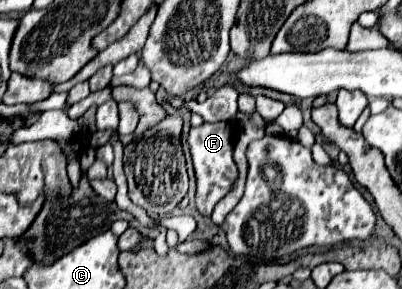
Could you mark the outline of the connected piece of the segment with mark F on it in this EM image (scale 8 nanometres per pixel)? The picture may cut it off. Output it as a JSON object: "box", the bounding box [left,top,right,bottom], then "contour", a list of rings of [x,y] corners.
{"box":[188,121,238,215],"contour":[[[228,121],[218,123],[202,123],[200,127],[190,127],[188,131],[188,145],[192,153],[192,165],[196,173],[196,207],[202,215],[210,215],[214,205],[230,191],[232,183],[236,181],[238,169],[232,159],[234,145],[238,139],[238,129]]]}

